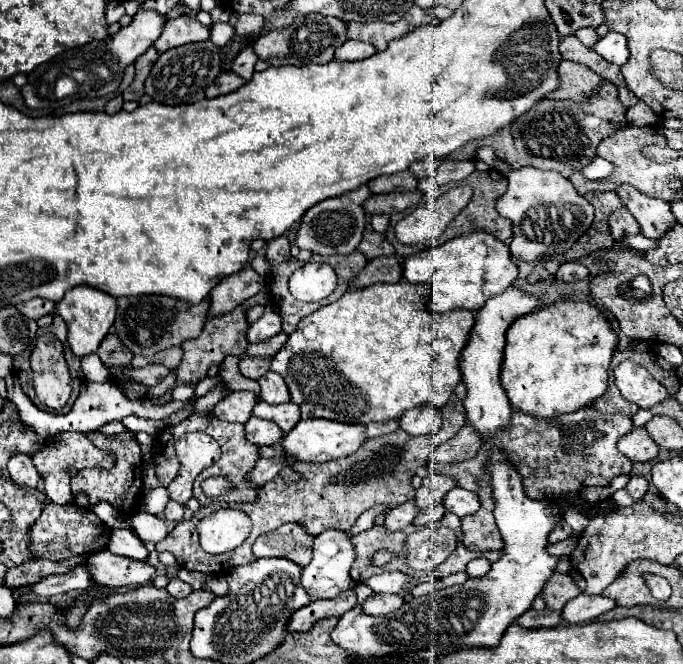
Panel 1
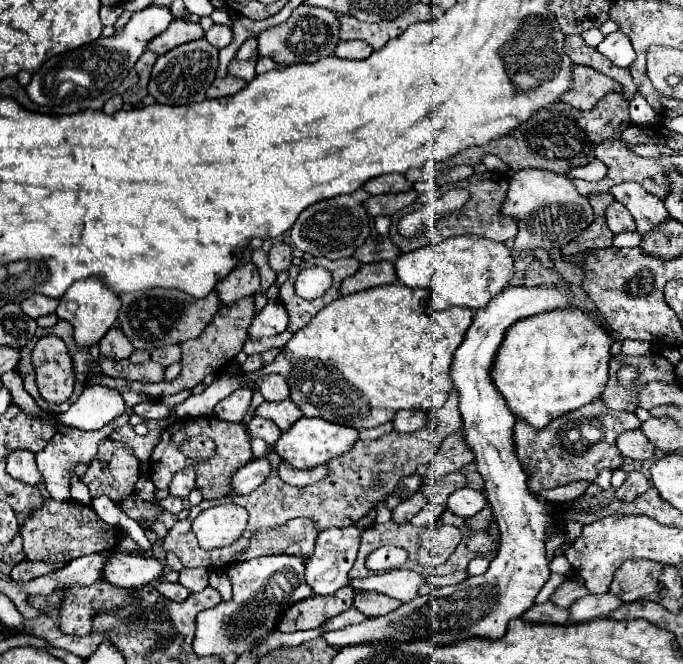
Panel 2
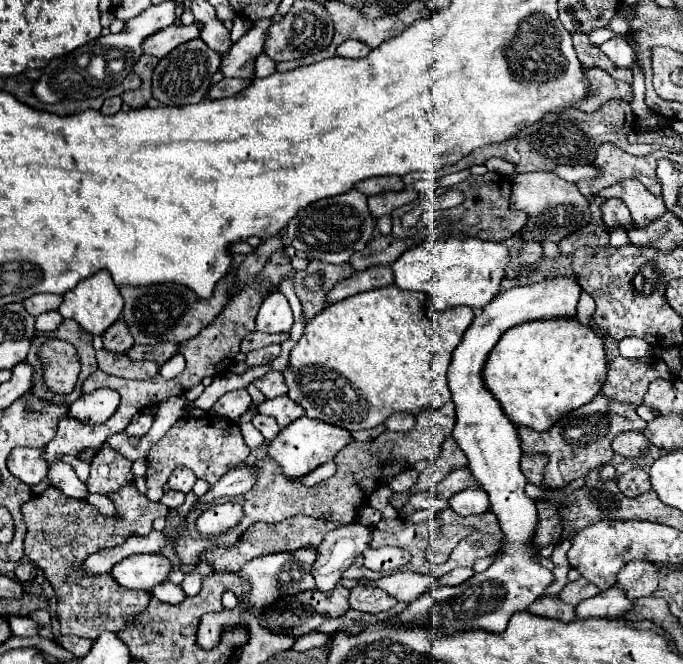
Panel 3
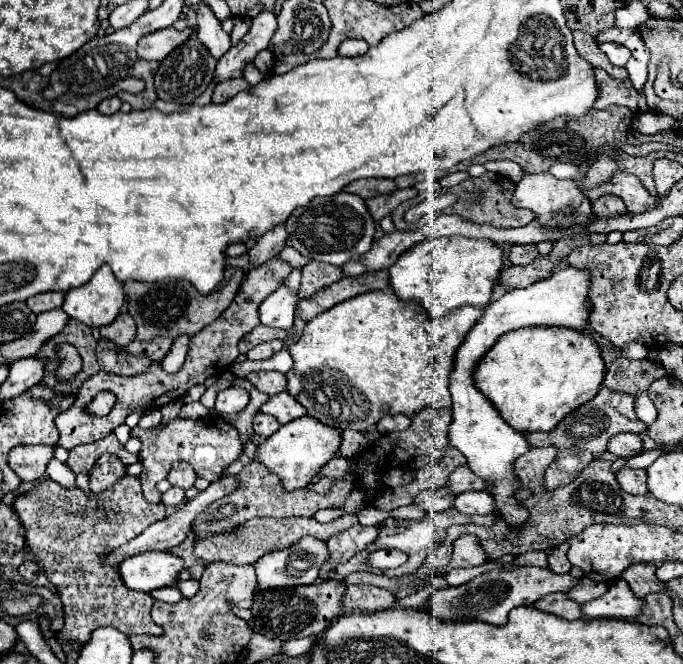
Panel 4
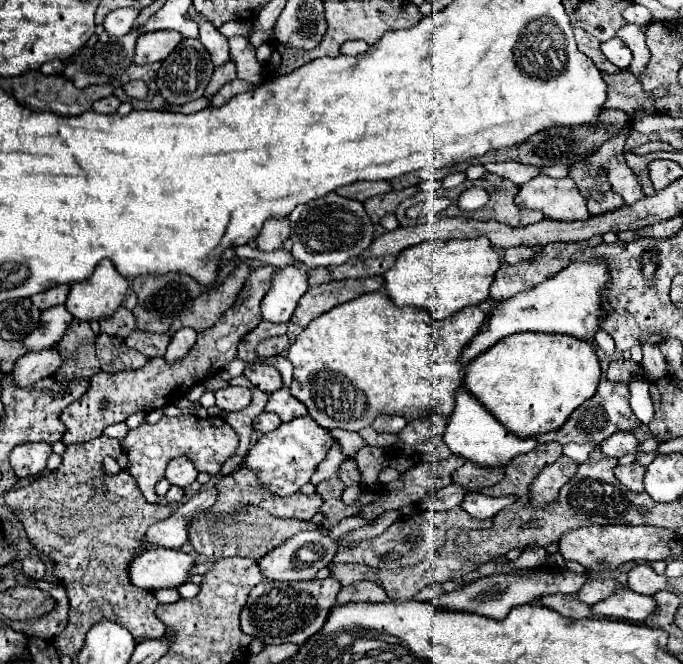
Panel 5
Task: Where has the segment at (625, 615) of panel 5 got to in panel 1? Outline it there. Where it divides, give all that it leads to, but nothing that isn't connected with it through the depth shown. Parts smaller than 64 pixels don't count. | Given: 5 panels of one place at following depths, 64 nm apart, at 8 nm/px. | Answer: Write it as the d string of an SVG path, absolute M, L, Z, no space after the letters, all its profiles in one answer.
M580 594L576 600L570 600L564 610L564 622L568 624L584 624L594 618L598 618L602 612L608 612L616 606L612 598L606 596L590 596L590 594Z

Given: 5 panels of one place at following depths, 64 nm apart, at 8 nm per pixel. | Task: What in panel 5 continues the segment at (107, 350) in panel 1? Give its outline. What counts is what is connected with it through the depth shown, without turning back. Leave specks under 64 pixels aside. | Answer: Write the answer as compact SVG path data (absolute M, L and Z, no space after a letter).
M120 306L112 316L108 316L108 320L98 320L98 324L100 324L100 332L118 338L126 338L136 328L136 320L126 306Z

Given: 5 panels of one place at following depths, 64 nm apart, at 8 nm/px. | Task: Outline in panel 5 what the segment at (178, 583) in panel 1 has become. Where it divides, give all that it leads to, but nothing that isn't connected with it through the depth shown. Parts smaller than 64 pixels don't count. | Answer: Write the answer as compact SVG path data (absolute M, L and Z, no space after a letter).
M176 588L156 590L156 592L154 592L154 596L156 596L156 600L158 600L160 604L168 604L168 602L178 602L178 600L180 600L180 594L178 594L178 590L176 590Z

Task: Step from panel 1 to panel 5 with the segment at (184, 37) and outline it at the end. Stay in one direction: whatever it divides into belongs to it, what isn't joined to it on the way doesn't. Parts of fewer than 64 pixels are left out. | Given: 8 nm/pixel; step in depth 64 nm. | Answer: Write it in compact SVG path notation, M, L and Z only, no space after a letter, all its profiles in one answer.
M160 30L160 32L146 32L138 36L136 48L134 48L134 64L152 64L162 62L182 40L182 34L174 30Z

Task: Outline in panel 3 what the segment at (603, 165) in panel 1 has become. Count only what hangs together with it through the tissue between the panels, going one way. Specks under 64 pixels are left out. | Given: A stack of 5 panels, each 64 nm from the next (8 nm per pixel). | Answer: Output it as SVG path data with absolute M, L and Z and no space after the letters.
M560 164L560 168L554 168L554 172L564 180L578 182L582 178L592 178L596 174L596 168L592 164L590 166L566 166L566 164Z

